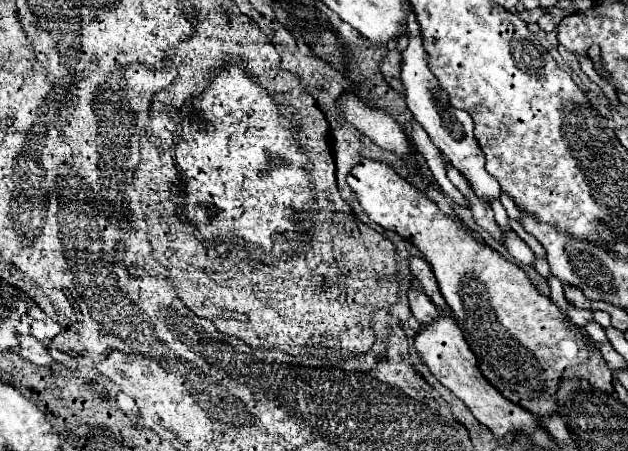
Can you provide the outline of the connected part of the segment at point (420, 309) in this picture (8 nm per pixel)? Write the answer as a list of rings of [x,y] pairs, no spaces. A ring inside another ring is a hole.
[[[409,287],[409,307],[411,307],[411,313],[415,315],[415,319],[417,319],[421,325],[427,325],[429,321],[433,321],[433,317],[437,317],[437,307],[435,307],[435,303],[425,295],[423,289]]]

